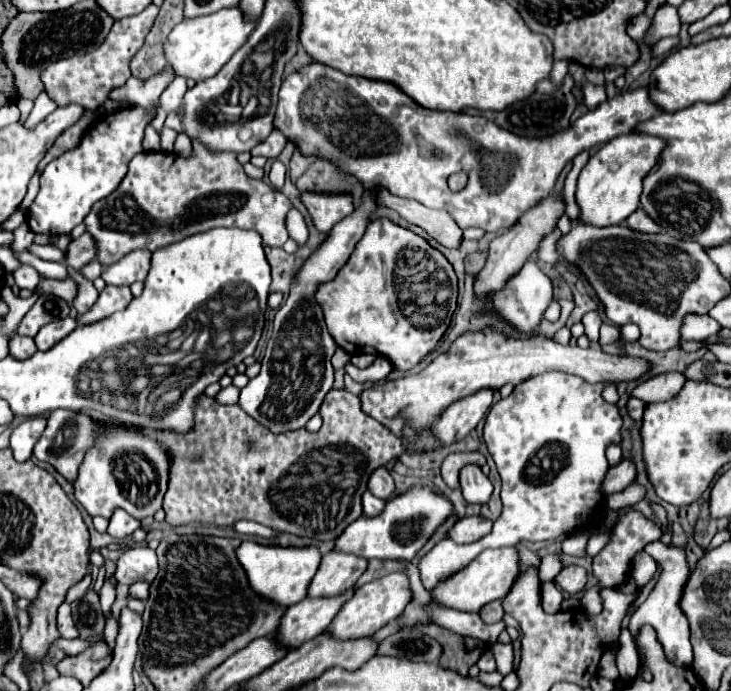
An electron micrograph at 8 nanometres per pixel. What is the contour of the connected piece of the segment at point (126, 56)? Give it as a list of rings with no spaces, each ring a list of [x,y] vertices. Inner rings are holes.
[[[149,5],[145,11],[141,11],[139,15],[133,17],[125,17],[113,23],[109,35],[105,38],[101,47],[90,53],[74,53],[69,57],[60,58],[53,61],[43,71],[43,81],[47,83],[47,95],[59,105],[71,105],[77,103],[83,109],[95,111],[99,109],[107,99],[109,93],[121,85],[125,85],[125,81],[131,77],[129,71],[129,61],[131,57],[141,49],[145,35],[151,31],[155,17],[157,17],[157,7]]]

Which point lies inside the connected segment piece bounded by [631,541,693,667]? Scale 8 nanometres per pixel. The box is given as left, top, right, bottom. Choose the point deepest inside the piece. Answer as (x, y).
(661, 611)

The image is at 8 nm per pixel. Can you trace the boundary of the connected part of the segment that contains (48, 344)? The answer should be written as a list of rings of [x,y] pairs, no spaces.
[[[65,317],[61,321],[53,321],[45,327],[41,327],[39,333],[35,335],[37,349],[41,349],[41,351],[51,349],[55,343],[59,343],[63,337],[67,337],[75,327],[77,327],[77,321],[73,317]]]

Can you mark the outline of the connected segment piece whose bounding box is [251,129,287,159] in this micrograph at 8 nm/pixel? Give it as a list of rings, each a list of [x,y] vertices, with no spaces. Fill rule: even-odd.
[[[275,129],[265,141],[261,141],[259,145],[255,145],[255,147],[251,149],[251,155],[263,155],[263,157],[275,159],[275,157],[283,151],[285,143],[287,143],[287,139]]]

